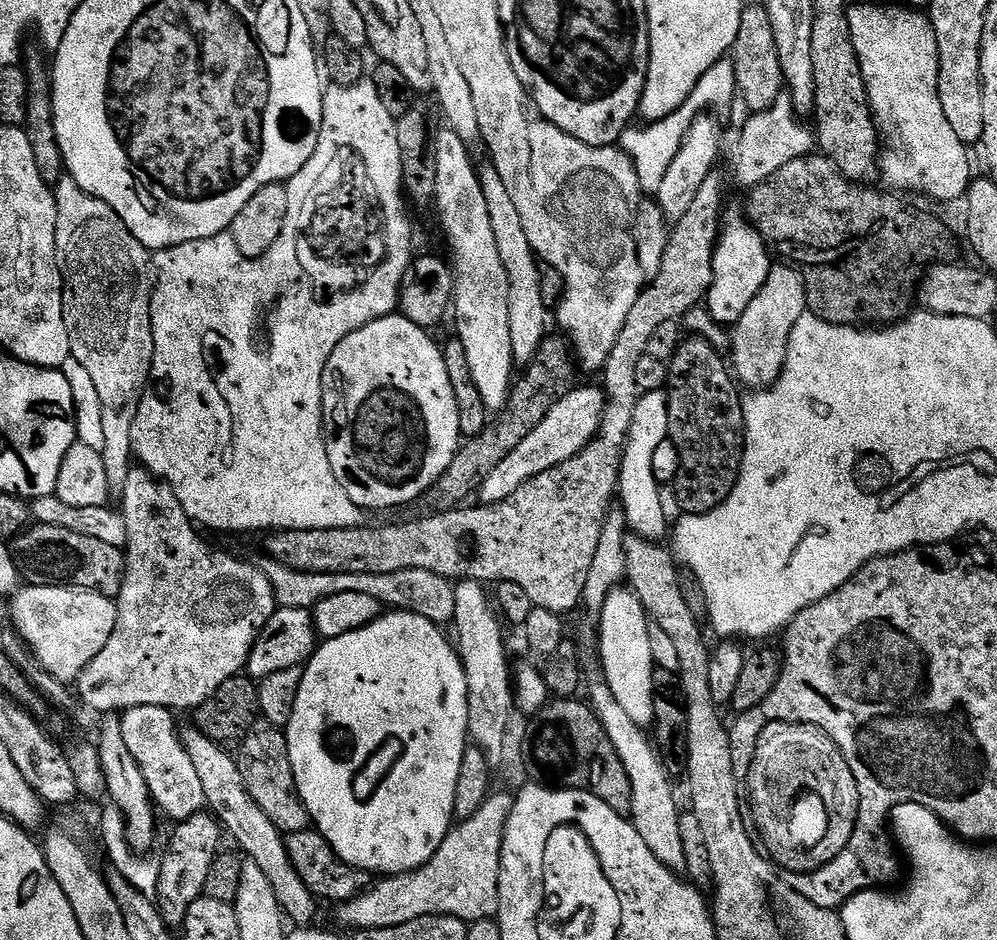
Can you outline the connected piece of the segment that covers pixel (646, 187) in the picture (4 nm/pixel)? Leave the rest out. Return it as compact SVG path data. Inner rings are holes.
M725 58L710 66L706 74L702 74L702 82L694 86L690 98L661 120L651 121L648 128L636 129L636 126L630 126L620 136L618 141L619 147L632 160L632 165L638 176L638 182L645 193L655 194L658 186L662 186L662 178L666 178L666 170L670 170L670 162L674 162L674 154L683 146L686 134L690 126L696 121L698 116L703 116L709 110L708 108L720 108L723 104L728 104L737 95L736 75L731 59Z

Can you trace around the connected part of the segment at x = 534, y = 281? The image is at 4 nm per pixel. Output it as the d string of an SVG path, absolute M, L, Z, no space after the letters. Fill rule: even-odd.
M490 162L479 169L482 195L486 197L486 210L490 210L490 227L494 230L494 238L498 241L498 254L502 254L502 266L506 266L508 275L508 309L510 310L510 350L513 361L517 365L527 366L538 352L538 346L546 339L550 324L549 309L542 302L540 289L540 269L535 250L530 246L530 238L526 238L526 230L522 226L522 217L510 198L506 185L498 170Z

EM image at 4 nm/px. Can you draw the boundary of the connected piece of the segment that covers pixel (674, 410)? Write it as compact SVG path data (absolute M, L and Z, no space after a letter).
M692 334L689 337L689 340L688 337L681 339L678 350L672 355L672 359L668 364L668 383L666 385L666 395L668 398L668 439L674 442L674 446L678 450L678 458L680 459L680 469L674 481L678 505L684 514L701 516L717 508L732 493L732 487L736 484L736 479L740 477L740 463L744 461L744 405L742 403L741 389L738 387L725 357L724 360L720 357L720 352L716 349L717 345L698 334Z

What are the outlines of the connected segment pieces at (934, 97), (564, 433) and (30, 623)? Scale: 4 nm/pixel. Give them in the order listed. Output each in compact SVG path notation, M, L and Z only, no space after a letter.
M852 4L848 9L848 21L850 22L850 38L854 42L854 50L856 57L860 63L862 70L862 78L864 85L868 91L868 106L872 110L873 117L881 129L884 128L892 135L893 148L883 153L878 160L878 172L884 180L892 188L901 188L904 192L921 192L924 196L929 196L932 200L960 200L965 199L968 191L968 185L974 179L972 173L972 164L968 161L969 145L963 144L958 138L958 134L954 134L950 121L946 118L946 114L942 111L942 98L938 98L938 70L940 69L940 59L938 58L938 40L934 34L934 26L931 19L923 11L917 10L911 6L899 8L896 4Z
M573 387L571 392L561 396L554 410L550 410L550 414L546 414L546 418L542 418L542 422L538 422L538 426L534 426L526 438L522 438L522 443L515 450L510 450L510 454L506 454L506 458L502 458L502 462L498 462L498 466L494 466L494 470L490 470L490 474L486 474L486 478L480 481L478 497L481 505L497 504L510 498L518 486L574 458L590 441L596 439L600 423L604 420L606 397L599 387L580 387Z
M26 586L11 597L10 603L12 603L11 627L15 628L16 635L24 641L31 659L37 660L40 663L39 667L54 677L61 686L75 685L84 667L100 653L102 646L106 646L106 642L110 642L110 634L114 632L116 625L115 599L81 588Z

